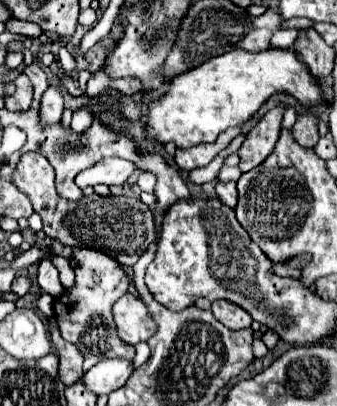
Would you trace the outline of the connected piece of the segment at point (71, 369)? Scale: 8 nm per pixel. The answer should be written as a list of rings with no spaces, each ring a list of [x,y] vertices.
[[[53,316],[49,318],[47,324],[49,324],[51,342],[57,348],[57,356],[59,356],[59,378],[63,380],[65,386],[71,386],[83,376],[83,356],[73,344],[63,340]]]

